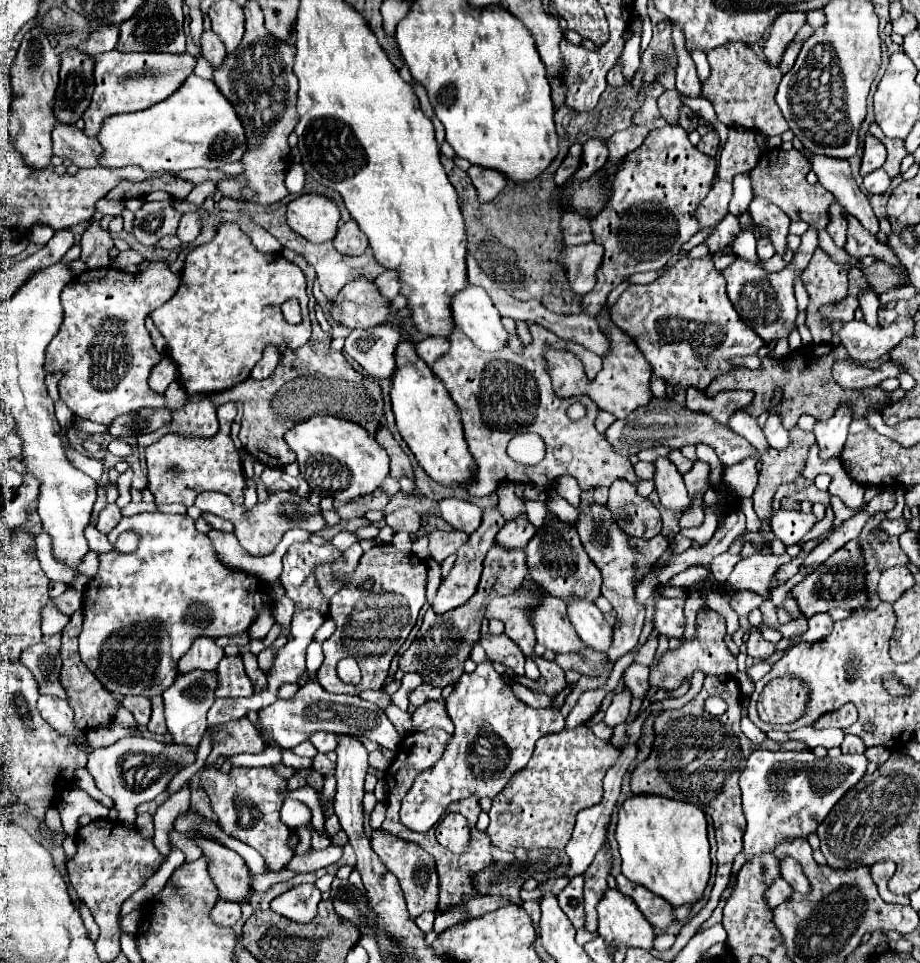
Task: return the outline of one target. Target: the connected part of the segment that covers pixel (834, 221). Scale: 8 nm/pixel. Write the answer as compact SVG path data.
M834 201L832 207L830 207L830 211L832 211L832 217L830 217L830 225L826 227L826 231L830 233L832 241L838 247L844 247L846 245L846 219L842 215L844 209L838 205L838 201Z

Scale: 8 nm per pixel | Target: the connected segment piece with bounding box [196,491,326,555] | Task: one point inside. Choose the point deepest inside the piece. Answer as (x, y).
(259, 530)

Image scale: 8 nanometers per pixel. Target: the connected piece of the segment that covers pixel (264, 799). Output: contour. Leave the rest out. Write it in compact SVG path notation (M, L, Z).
M208 765L200 771L200 785L208 793L212 809L218 815L218 825L222 827L224 833L254 847L264 857L266 867L270 871L280 871L286 867L286 863L294 857L292 849L288 847L292 831L280 821L280 807L284 803L284 795L290 791L286 777L282 777L274 767L232 767L228 773L222 773L218 767Z

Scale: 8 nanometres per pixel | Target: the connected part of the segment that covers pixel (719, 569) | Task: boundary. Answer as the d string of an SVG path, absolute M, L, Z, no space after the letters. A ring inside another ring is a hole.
M722 553L718 557L714 557L710 561L710 571L712 571L712 577L718 581L718 583L724 583L728 579L728 575L732 573L734 565L740 561L742 557L740 555L732 555L732 553Z

